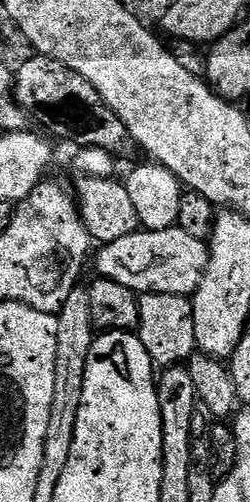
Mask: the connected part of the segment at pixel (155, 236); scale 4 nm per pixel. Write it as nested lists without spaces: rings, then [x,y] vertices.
[[[175,225],[168,229],[160,229],[159,231],[147,231],[145,229],[139,229],[128,233],[128,237],[120,237],[120,241],[112,241],[111,243],[101,244],[96,251],[96,259],[98,255],[98,272],[97,274],[104,279],[111,279],[116,281],[116,285],[124,285],[129,289],[137,293],[139,296],[151,295],[152,293],[172,293],[173,295],[185,295],[187,297],[193,296],[194,292],[198,290],[200,281],[204,277],[206,272],[206,266],[210,260],[210,249],[205,238],[199,237],[195,232],[186,230],[185,226]]]

